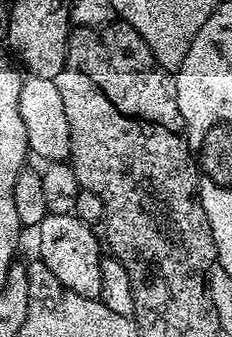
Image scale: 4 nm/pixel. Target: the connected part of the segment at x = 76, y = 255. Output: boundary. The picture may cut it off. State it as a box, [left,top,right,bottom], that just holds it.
[38,214,102,298]

